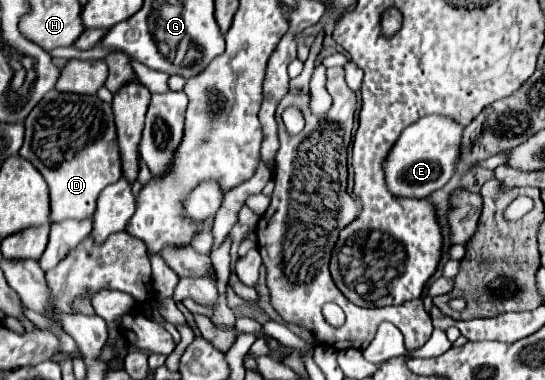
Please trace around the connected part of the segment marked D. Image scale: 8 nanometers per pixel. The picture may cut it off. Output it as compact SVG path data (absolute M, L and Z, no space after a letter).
M52 89L26 117L26 137L20 157L30 161L48 183L50 223L92 217L98 195L122 177L112 107L96 95L74 95Z

